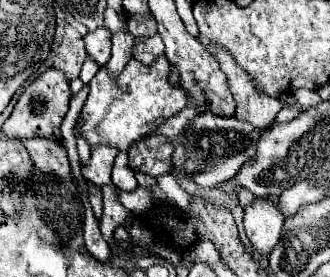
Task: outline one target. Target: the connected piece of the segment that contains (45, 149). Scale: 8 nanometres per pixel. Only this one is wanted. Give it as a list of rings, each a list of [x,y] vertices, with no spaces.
[[[30,138],[24,146],[26,146],[34,166],[42,174],[54,172],[60,178],[72,180],[72,168],[70,168],[70,162],[68,162],[68,154],[66,154],[66,148],[60,146],[60,142],[52,142],[52,140],[46,140],[46,138]]]

